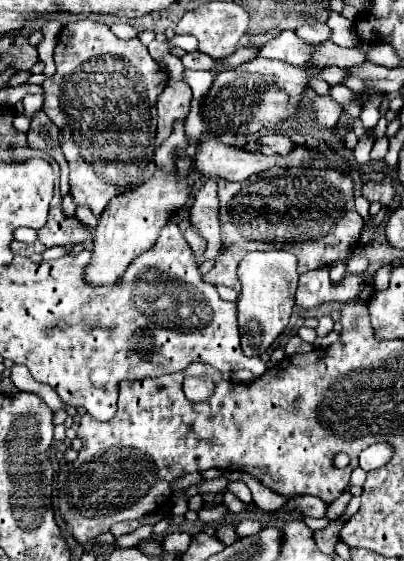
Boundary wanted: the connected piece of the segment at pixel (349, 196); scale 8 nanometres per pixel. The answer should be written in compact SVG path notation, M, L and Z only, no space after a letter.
M272 168L242 182L218 180L222 256L204 276L218 286L238 286L236 268L252 250L288 250L298 258L298 272L330 266L338 258L350 258L358 246L362 218L354 210L354 182L338 170Z

